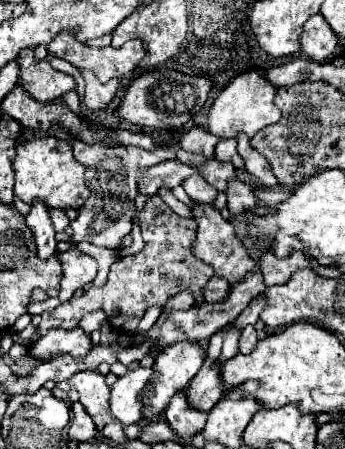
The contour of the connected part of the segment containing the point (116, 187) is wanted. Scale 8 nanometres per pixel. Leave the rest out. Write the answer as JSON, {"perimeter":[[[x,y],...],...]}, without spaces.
{"perimeter":[[[53,123],[51,129],[47,131],[49,137],[55,137],[59,141],[67,141],[73,149],[73,157],[85,165],[87,173],[87,187],[91,189],[89,199],[83,203],[79,209],[79,215],[75,221],[71,221],[73,229],[73,241],[89,241],[99,247],[107,249],[121,249],[121,241],[125,235],[131,233],[131,219],[133,219],[133,209],[135,209],[135,197],[137,197],[137,181],[141,179],[141,169],[147,169],[151,165],[157,165],[165,159],[176,159],[176,145],[165,147],[165,149],[155,149],[155,151],[145,151],[141,147],[107,147],[101,145],[99,141],[93,145],[83,143],[81,139],[73,137],[65,127],[59,123]]]}

